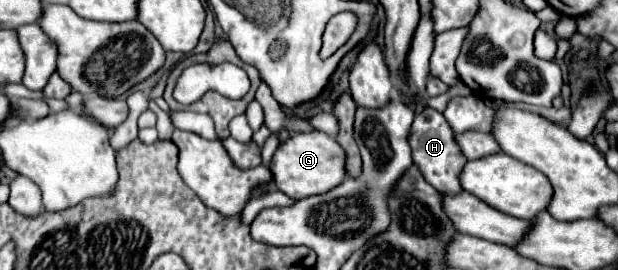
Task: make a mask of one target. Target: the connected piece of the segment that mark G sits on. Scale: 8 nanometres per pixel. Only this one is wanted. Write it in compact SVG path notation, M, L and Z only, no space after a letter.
M313 130L313 132L301 132L289 140L285 140L277 152L273 154L271 160L271 172L273 172L273 182L275 186L285 192L289 198L299 200L305 196L313 196L313 194L323 194L335 186L339 186L345 176L347 176L347 156L343 154L343 148L339 146L339 142L321 132L321 130Z

